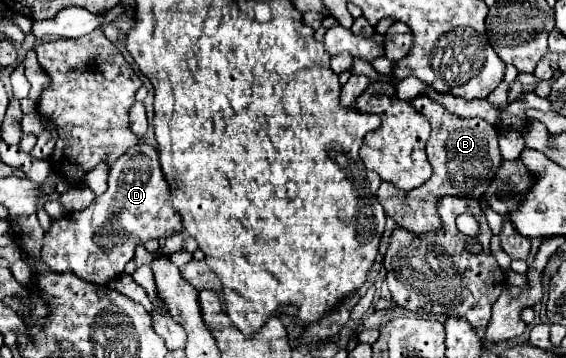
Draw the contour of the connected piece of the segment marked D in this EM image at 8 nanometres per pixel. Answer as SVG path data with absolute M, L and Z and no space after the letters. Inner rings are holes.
M143 143L125 151L111 165L107 183L107 191L87 209L66 213L51 223L41 251L41 261L45 261L49 271L73 273L89 283L107 285L123 273L143 239L165 239L183 231L181 217L169 201L169 185L163 179L155 147Z

